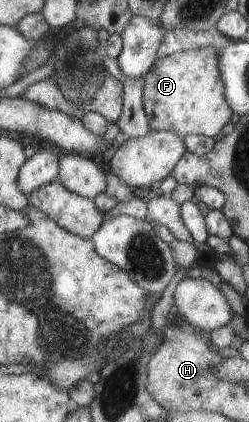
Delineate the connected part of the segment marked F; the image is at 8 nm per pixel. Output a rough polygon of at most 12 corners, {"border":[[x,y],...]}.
{"border":[[213,47],[158,58],[150,130],[215,138],[233,117]]}

